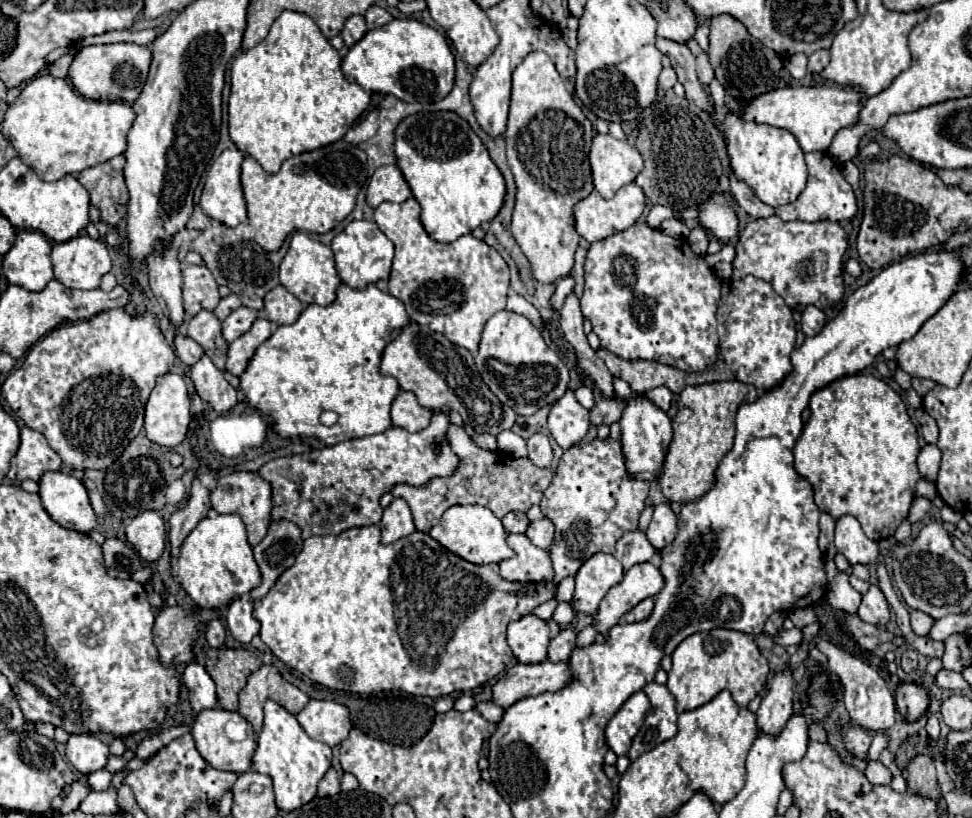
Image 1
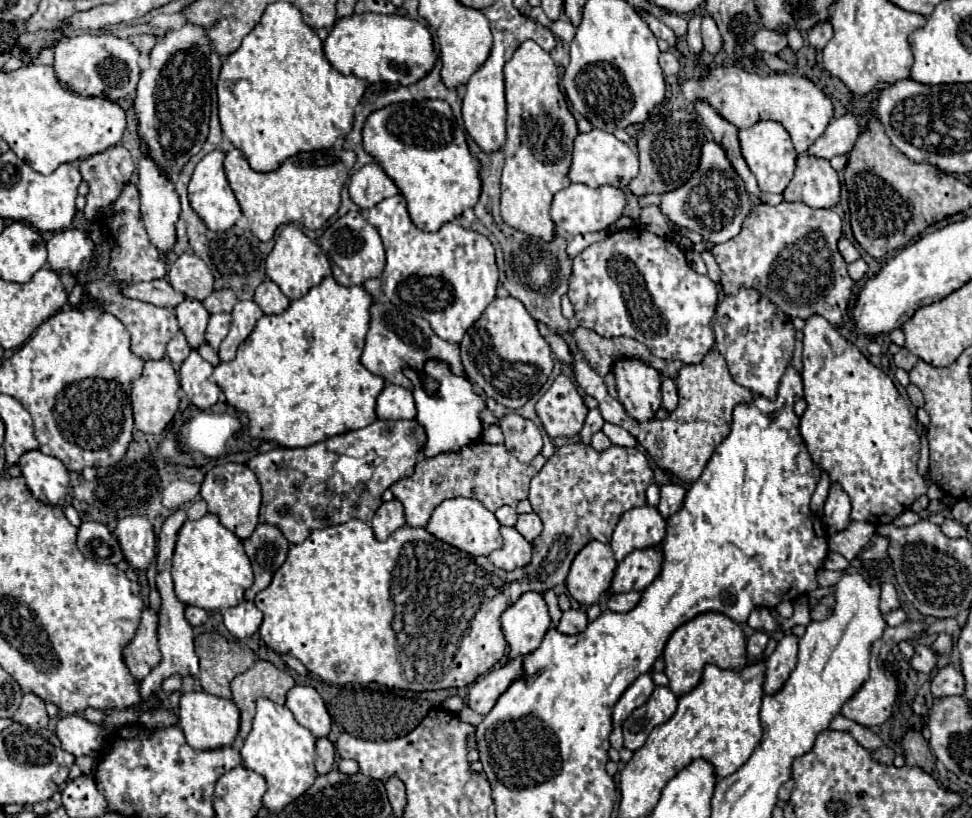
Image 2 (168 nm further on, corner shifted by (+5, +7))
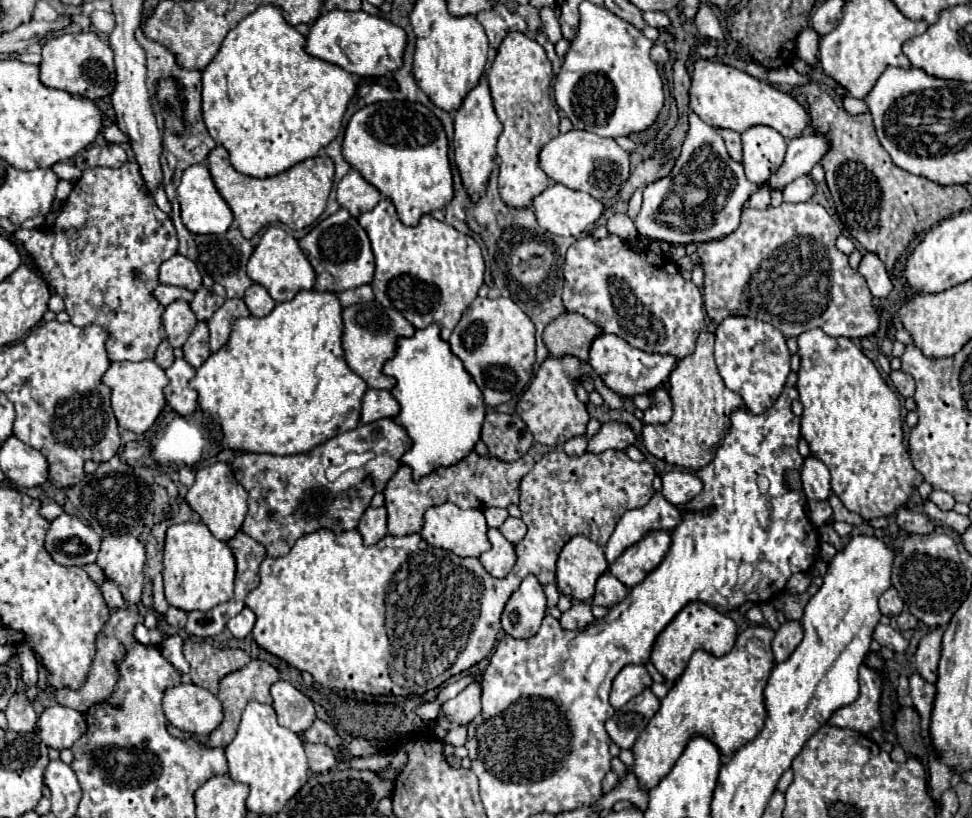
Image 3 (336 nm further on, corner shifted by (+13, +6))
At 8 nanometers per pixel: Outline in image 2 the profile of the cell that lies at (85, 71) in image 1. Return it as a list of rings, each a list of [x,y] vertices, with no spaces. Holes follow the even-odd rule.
[[[76,35],[64,37],[54,47],[54,73],[62,85],[78,95],[106,97],[118,101],[136,93],[136,83],[140,77],[138,49],[128,41],[114,35]]]

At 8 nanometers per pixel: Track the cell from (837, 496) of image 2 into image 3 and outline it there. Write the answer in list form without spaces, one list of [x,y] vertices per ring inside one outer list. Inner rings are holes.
[[[810,456],[804,460],[802,466],[802,486],[808,500],[828,500],[832,494],[830,488],[830,470],[818,458]]]

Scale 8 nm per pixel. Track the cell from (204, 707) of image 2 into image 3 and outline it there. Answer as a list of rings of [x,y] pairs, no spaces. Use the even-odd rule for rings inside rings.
[[[178,684],[164,694],[164,714],[168,722],[184,732],[206,740],[224,720],[220,700],[196,684]]]

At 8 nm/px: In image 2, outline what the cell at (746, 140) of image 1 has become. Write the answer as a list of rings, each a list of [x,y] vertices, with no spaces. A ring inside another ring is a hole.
[[[758,121],[756,125],[742,129],[738,137],[740,137],[740,145],[742,145],[742,155],[744,155],[750,171],[756,175],[760,191],[782,193],[794,175],[796,157],[798,157],[788,131],[776,121]]]

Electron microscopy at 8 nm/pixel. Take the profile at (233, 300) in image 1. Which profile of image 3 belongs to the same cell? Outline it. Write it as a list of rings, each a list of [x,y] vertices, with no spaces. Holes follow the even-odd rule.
[[[214,284],[212,288],[200,288],[194,294],[194,300],[190,302],[194,314],[198,320],[210,320],[212,314],[224,304],[226,290],[220,284]]]

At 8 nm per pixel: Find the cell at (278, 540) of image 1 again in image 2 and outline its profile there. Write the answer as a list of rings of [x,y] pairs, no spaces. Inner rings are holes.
[[[258,525],[242,545],[254,569],[254,585],[246,591],[246,599],[254,601],[256,593],[270,585],[272,575],[286,561],[290,543],[284,539],[280,529],[272,525]]]

